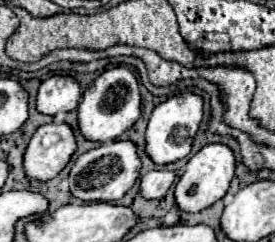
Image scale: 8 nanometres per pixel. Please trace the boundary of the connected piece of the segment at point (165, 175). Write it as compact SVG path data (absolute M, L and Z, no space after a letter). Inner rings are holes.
M154 169L146 173L140 181L140 193L144 199L160 199L166 195L170 185L174 183L176 173L168 169Z

